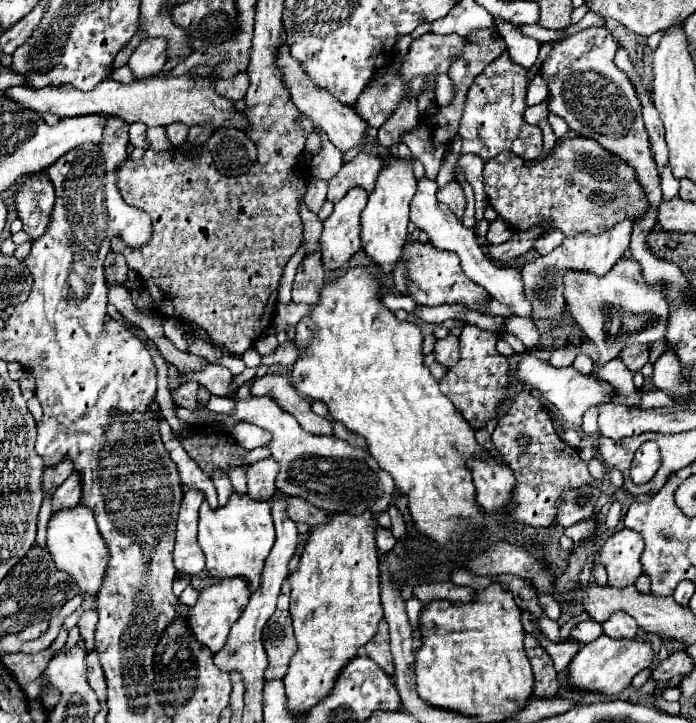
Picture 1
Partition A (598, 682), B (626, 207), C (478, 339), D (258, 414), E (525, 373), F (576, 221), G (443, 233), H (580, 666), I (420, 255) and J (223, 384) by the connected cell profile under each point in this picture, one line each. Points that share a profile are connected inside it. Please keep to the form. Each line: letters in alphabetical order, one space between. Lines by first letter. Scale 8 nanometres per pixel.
A H
B F
C
D
E
G
I
J

